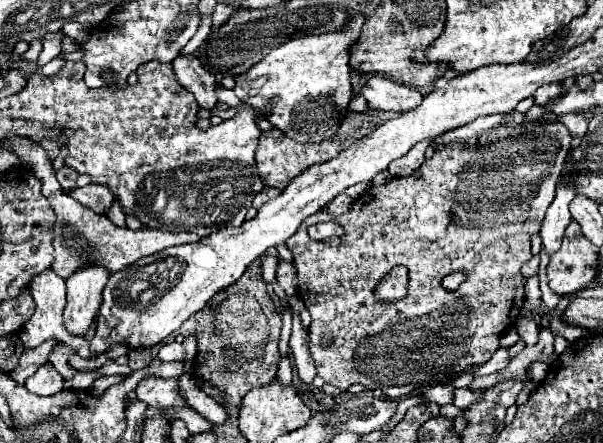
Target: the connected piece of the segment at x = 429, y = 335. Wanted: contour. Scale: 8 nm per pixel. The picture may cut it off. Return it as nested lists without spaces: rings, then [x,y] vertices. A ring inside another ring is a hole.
[[[548,123],[548,125],[536,125],[534,129],[520,133],[516,137],[506,137],[500,139],[496,143],[484,145],[484,147],[470,147],[470,149],[454,149],[450,145],[450,149],[436,149],[432,159],[426,159],[420,169],[416,169],[412,175],[408,177],[392,177],[386,185],[372,185],[360,199],[354,201],[352,209],[332,217],[326,213],[316,213],[312,217],[308,217],[306,221],[302,221],[302,225],[298,227],[298,233],[294,233],[294,237],[290,237],[286,241],[286,247],[292,251],[294,255],[294,267],[298,273],[298,295],[302,297],[302,301],[306,303],[306,309],[312,315],[312,325],[310,325],[310,353],[312,359],[316,363],[316,371],[318,375],[338,387],[340,391],[346,391],[350,385],[354,383],[362,383],[366,389],[380,389],[384,393],[388,393],[392,399],[398,397],[406,397],[412,395],[414,391],[422,389],[422,387],[430,387],[430,385],[442,385],[442,383],[450,383],[454,381],[460,373],[474,369],[476,365],[486,363],[498,349],[498,339],[500,335],[510,329],[522,307],[524,307],[524,277],[520,273],[520,267],[524,265],[524,261],[528,261],[532,257],[530,251],[530,239],[534,235],[540,233],[546,209],[550,205],[550,201],[554,199],[554,191],[556,191],[556,183],[560,179],[560,173],[564,169],[564,159],[568,155],[570,149],[570,133],[566,127],[556,127],[556,123]],[[320,221],[334,221],[338,225],[344,227],[344,235],[342,237],[330,237],[324,241],[312,241],[308,237],[308,227]],[[394,265],[406,265],[408,267],[408,275],[410,275],[410,287],[408,287],[408,295],[402,301],[396,303],[380,303],[370,299],[370,293],[374,291],[376,283],[394,267]],[[456,271],[464,271],[466,281],[460,283],[460,287],[456,291],[446,291],[442,285],[442,279],[450,273]],[[330,335],[332,343],[330,345],[322,345],[322,337]]]

